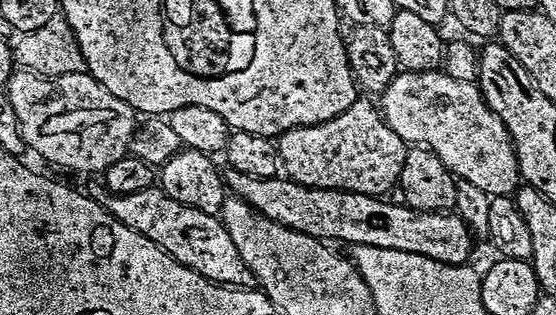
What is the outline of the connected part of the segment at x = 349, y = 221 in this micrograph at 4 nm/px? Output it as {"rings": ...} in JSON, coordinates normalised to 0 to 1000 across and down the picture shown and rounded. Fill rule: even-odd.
{"rings":[[[410,540],[405,556],[405,590],[417,622],[433,638],[441,638],[462,676],[484,689],[498,714],[513,714],[534,740],[549,740],[565,759],[583,765],[603,765],[612,759],[617,771],[631,771],[638,784],[649,778],[671,778],[685,790],[714,790],[728,803],[750,803],[773,822],[784,822],[795,835],[838,838],[847,810],[847,759],[851,737],[842,721],[840,705],[822,676],[802,670],[752,670],[732,654],[723,638],[712,644],[694,644],[696,632],[658,619],[656,613],[638,613],[610,603],[606,597],[559,597],[545,584],[531,581],[518,562],[448,562],[448,549]]]}

